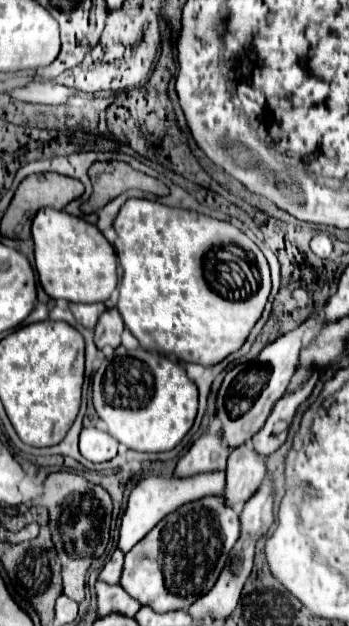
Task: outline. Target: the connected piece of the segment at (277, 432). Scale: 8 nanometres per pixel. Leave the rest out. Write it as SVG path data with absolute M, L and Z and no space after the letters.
M320 370L314 372L314 376L312 376L302 388L296 388L294 394L288 394L288 396L280 398L280 400L274 404L274 408L272 408L272 412L270 412L266 424L264 424L262 430L252 438L252 446L254 446L254 450L256 450L260 456L268 456L268 454L276 452L276 450L282 446L282 442L286 440L288 428L290 428L290 424L292 424L292 418L294 418L294 414L296 414L296 408L312 394L312 388L314 388L316 382L318 382L318 374L320 374Z

